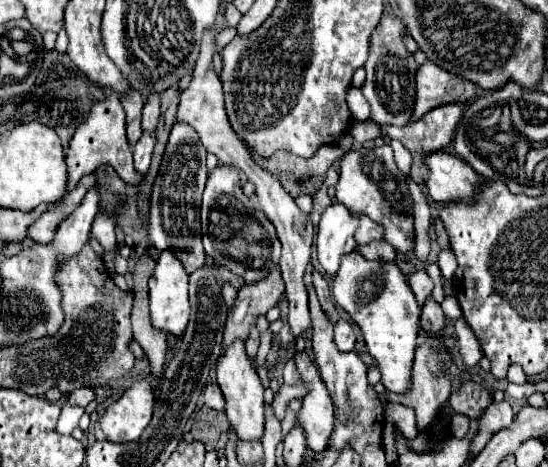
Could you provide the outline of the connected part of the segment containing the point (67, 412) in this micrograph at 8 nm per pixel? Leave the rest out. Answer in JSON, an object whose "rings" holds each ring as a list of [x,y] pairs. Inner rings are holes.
{"rings":[[[65,403],[63,411],[61,411],[61,417],[59,417],[59,433],[67,433],[69,435],[77,427],[77,423],[79,423],[83,413],[85,413],[85,409]]]}

